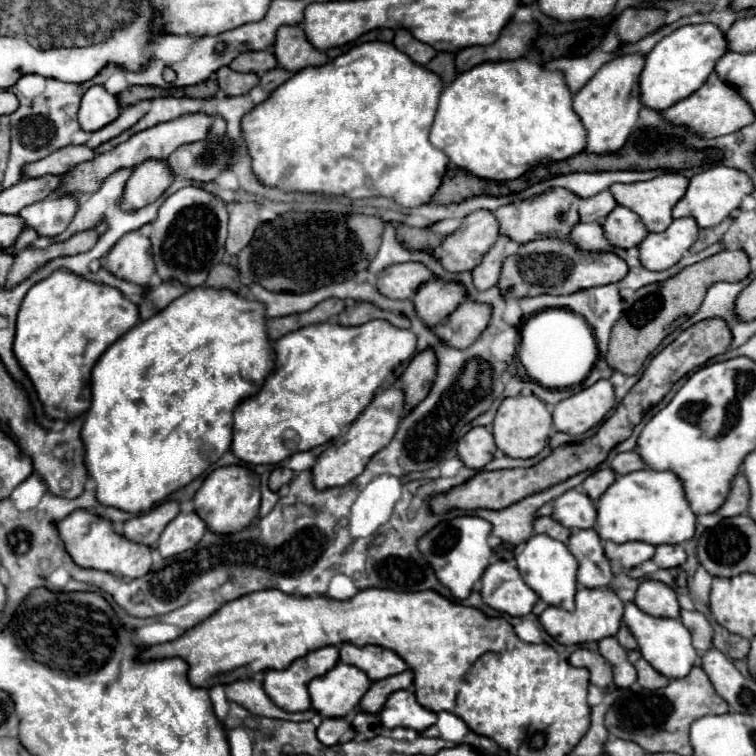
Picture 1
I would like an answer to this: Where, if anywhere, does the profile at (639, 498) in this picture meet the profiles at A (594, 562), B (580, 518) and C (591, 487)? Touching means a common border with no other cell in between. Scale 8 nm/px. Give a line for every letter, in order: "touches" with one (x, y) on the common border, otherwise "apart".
A: touches (598, 534)
B: touches (596, 515)
C: touches (606, 488)

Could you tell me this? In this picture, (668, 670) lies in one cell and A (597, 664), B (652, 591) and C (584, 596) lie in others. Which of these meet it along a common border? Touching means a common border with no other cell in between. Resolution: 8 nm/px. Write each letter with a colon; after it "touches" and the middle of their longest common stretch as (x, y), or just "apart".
A: apart
B: touches (653, 615)
C: touches (622, 612)

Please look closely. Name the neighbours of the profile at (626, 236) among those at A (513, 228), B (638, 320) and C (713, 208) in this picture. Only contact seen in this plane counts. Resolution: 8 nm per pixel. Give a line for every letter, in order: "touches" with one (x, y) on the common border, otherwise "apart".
A: touches (608, 214)
B: apart
C: apart

